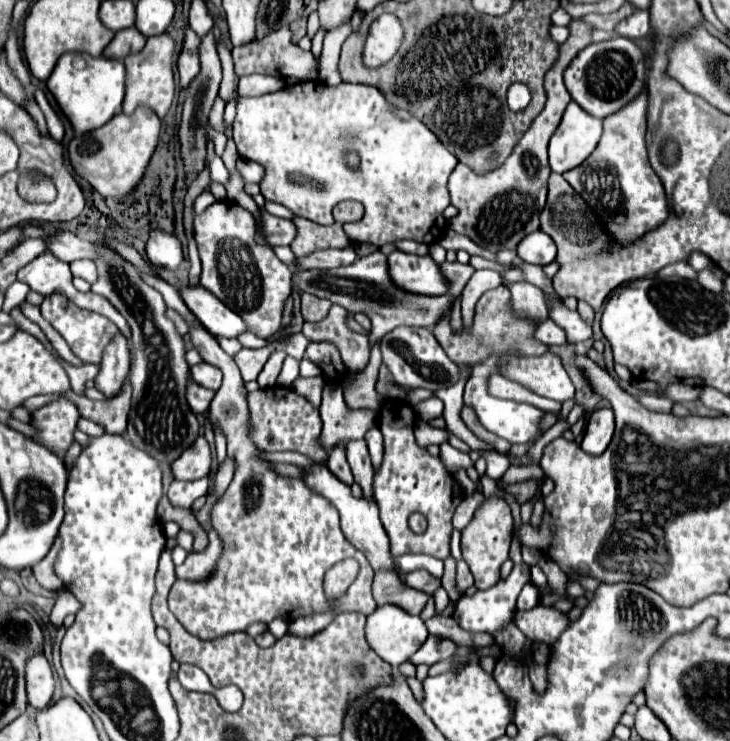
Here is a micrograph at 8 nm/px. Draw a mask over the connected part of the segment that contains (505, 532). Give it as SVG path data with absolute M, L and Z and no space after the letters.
M488 498L478 508L472 522L462 530L462 558L470 566L470 572L474 574L474 586L478 590L492 588L500 580L500 566L508 560L512 540L510 532L512 532L512 514L508 504L500 498Z

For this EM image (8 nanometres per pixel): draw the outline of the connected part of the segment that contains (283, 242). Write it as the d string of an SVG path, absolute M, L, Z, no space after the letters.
M262 212L264 218L264 234L270 246L290 246L296 238L296 226L290 220L276 218L268 212Z

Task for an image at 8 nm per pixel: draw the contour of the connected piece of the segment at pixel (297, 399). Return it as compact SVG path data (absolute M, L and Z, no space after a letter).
M272 386L272 388L260 388L256 392L250 392L248 410L250 410L248 436L258 450L264 452L292 450L308 456L314 462L326 460L326 452L320 446L323 424L318 408L310 400L294 392L290 386Z

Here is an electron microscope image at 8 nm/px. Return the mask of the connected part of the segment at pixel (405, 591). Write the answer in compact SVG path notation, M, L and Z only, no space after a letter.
M384 568L376 570L372 590L378 606L398 604L400 608L406 608L406 612L410 614L420 614L426 602L430 600L430 594L406 586L394 570L384 570Z

